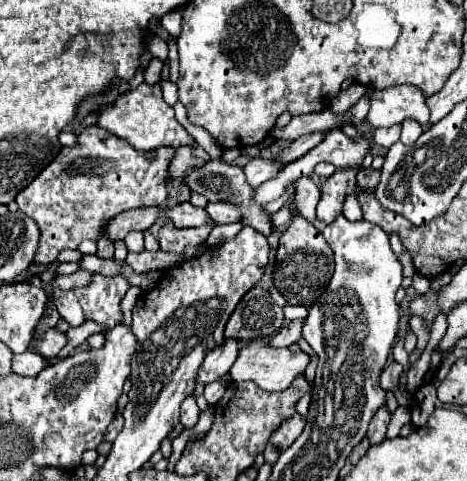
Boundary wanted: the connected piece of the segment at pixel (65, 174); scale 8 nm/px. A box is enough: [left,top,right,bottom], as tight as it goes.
[16,125,178,263]

